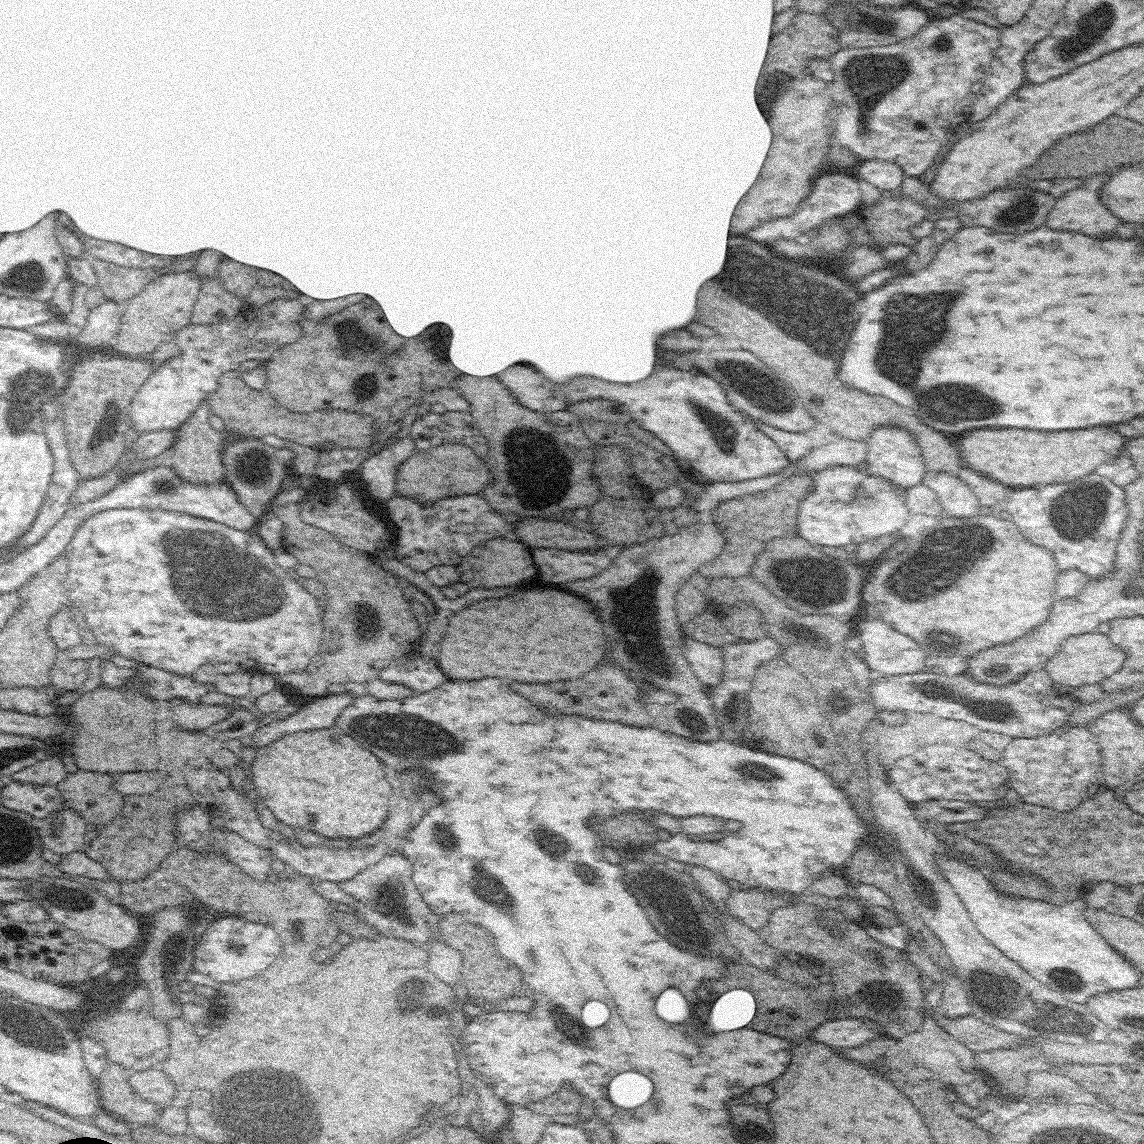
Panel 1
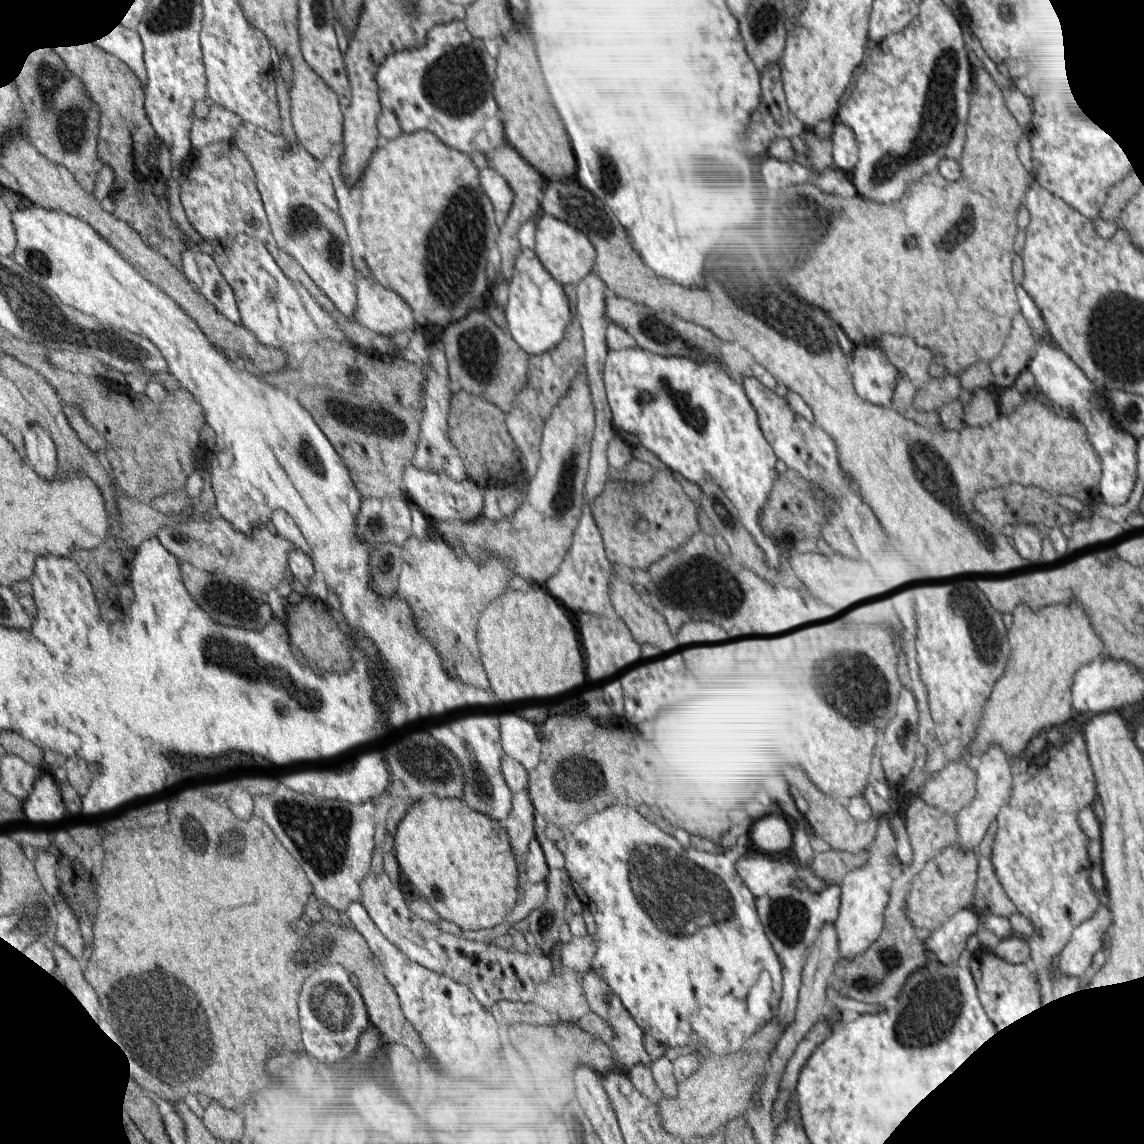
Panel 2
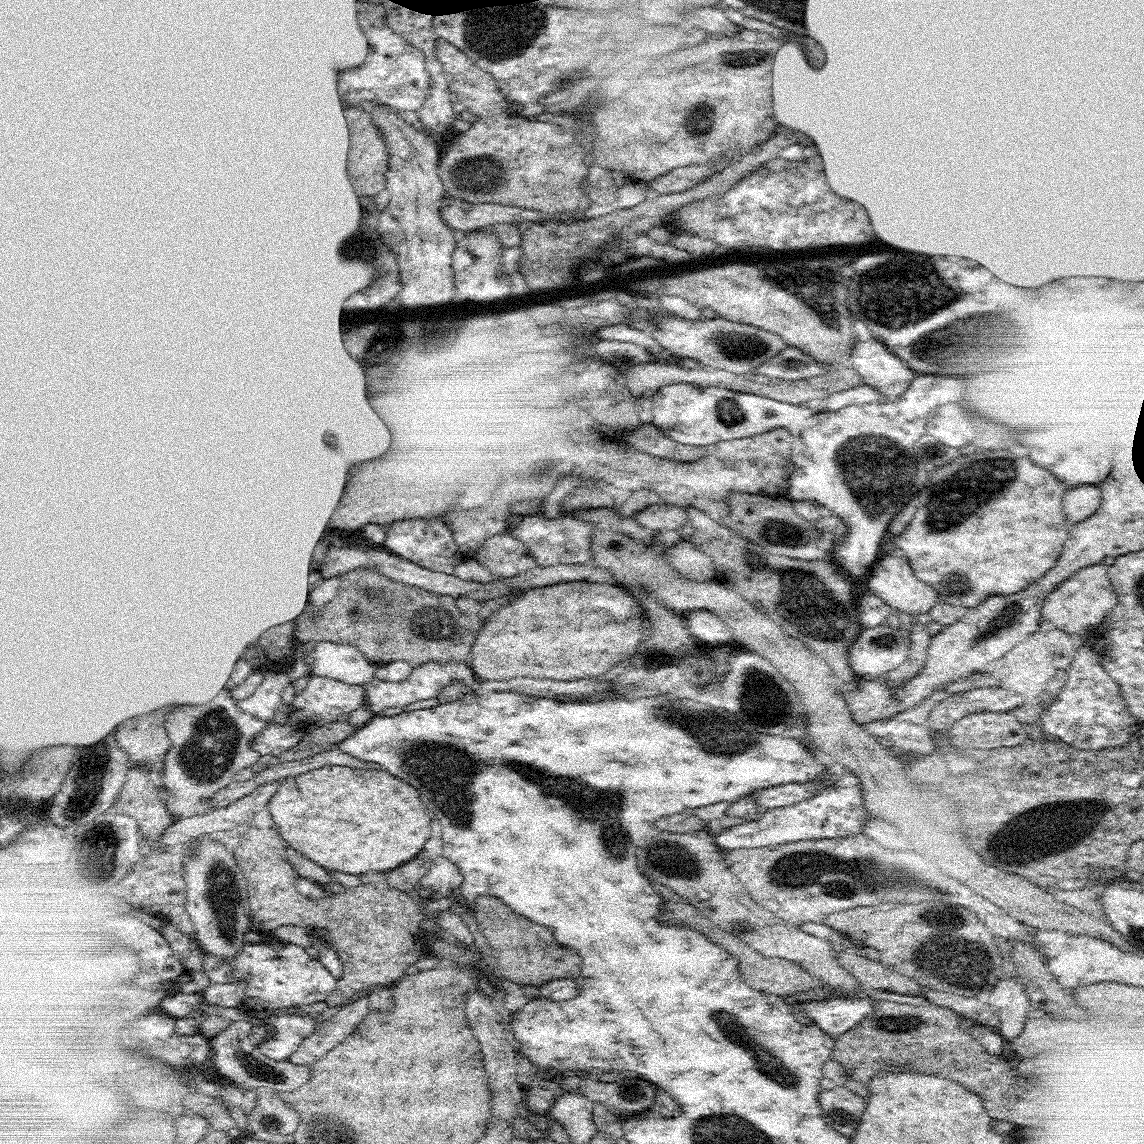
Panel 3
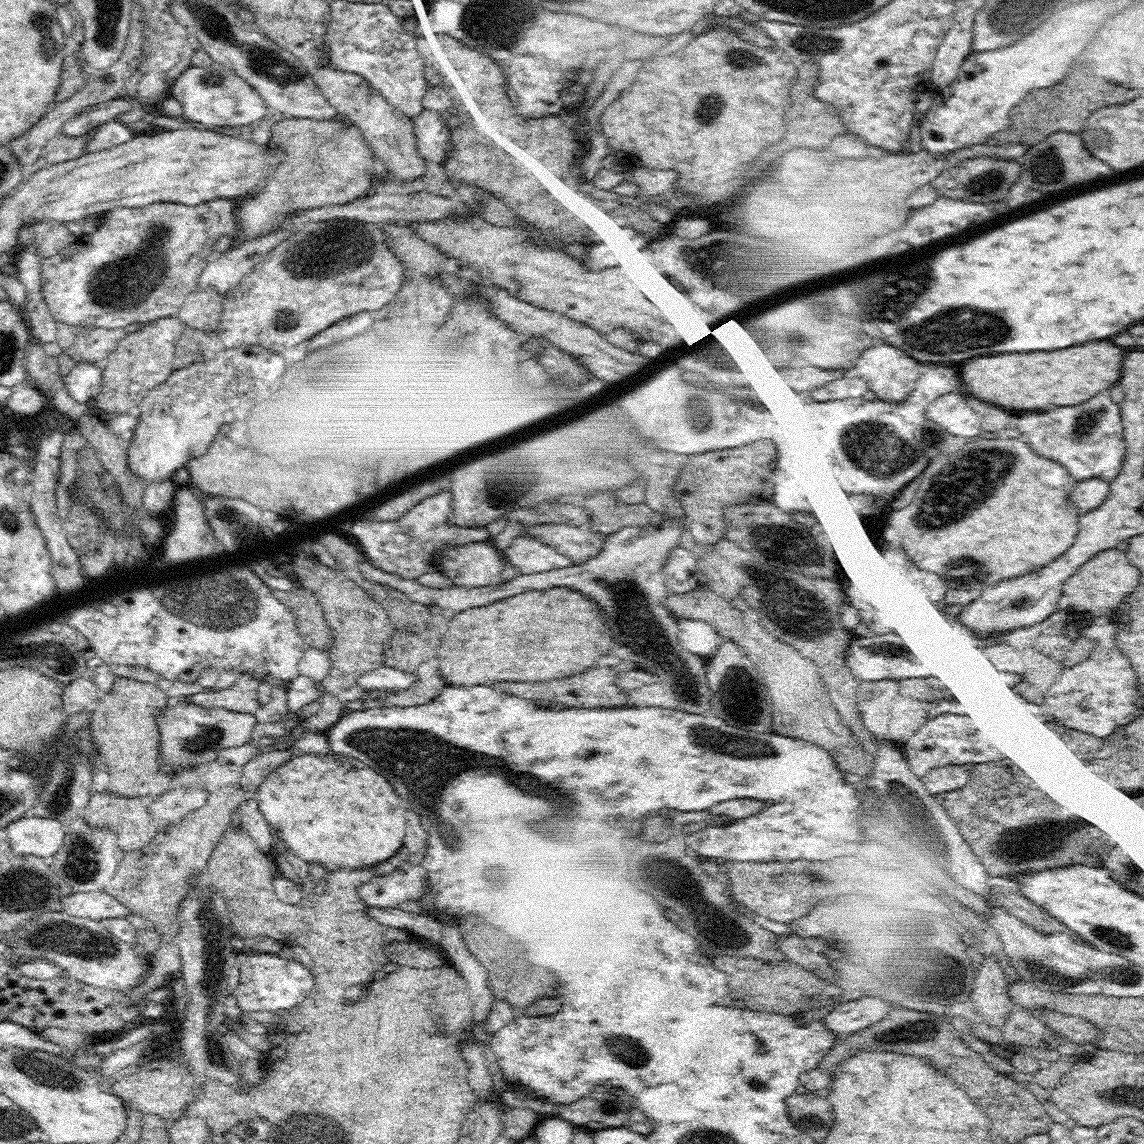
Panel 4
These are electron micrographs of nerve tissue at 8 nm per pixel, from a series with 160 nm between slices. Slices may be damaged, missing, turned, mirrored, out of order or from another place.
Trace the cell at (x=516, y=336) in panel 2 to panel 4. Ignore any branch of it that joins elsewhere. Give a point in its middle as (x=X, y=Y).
(x=867, y=445)

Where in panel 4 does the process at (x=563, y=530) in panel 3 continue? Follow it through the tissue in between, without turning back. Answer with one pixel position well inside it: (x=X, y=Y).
(x=529, y=557)

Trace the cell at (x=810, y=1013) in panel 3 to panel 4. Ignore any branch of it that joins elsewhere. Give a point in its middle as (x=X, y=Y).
(x=852, y=1018)

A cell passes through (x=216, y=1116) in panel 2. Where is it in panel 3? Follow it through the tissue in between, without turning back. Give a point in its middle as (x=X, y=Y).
(x=191, y=1129)

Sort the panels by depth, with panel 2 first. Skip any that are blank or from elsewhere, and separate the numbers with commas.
2, 1, 4, 3

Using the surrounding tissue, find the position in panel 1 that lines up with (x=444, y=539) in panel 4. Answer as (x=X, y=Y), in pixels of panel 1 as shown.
(x=476, y=534)

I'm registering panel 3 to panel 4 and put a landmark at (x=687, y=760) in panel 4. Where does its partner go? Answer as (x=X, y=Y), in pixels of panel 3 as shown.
(x=701, y=757)

